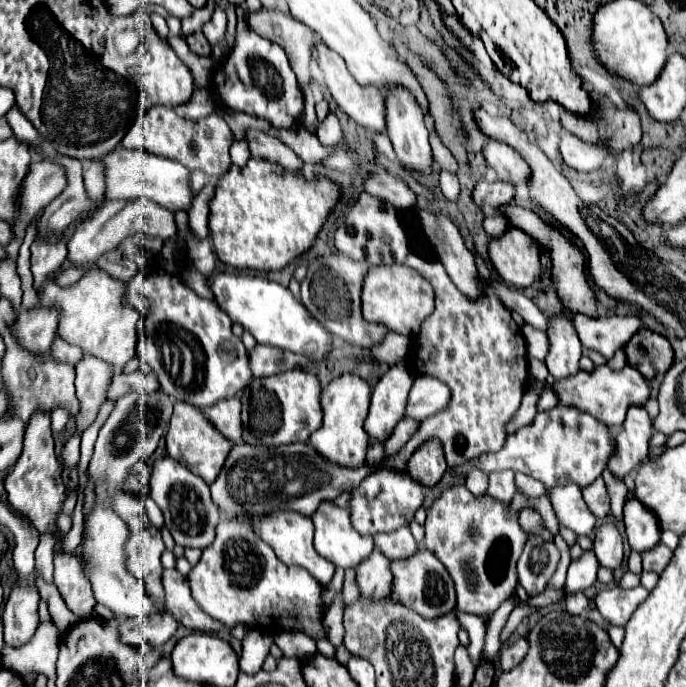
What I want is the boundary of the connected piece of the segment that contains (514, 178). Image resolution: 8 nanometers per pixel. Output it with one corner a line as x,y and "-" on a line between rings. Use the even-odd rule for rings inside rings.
489,139
485,143
485,147
483,147
483,157
485,157
487,165
497,171
501,181
509,181
515,187
527,183
527,179
529,179
529,165
509,145

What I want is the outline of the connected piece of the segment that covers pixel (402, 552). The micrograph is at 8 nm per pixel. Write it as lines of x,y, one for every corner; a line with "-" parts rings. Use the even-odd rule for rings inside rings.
401,527
393,533
379,533
373,537
375,547
387,557
387,559
407,559
411,557
419,547
409,531
409,527

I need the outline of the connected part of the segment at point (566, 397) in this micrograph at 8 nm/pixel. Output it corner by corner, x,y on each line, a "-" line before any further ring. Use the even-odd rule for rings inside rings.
607,365
595,367
593,373
579,371
573,377
555,381
551,385
551,391
559,397
561,405
573,405
575,409
581,409
593,417
597,417
601,423
615,431
619,431
621,423
625,421
625,413
631,405
643,405
649,399
649,385
641,373
633,367
625,367
621,371
611,371

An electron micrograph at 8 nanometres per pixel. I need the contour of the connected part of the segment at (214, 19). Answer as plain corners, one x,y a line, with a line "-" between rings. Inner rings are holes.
217,7
217,9
213,11
213,15
211,15
211,21
207,21
207,23
201,27
201,31
203,31
203,35
207,37
207,41
213,45
213,43
217,43
217,41
225,35
225,25
227,25
225,11
223,11
221,7

